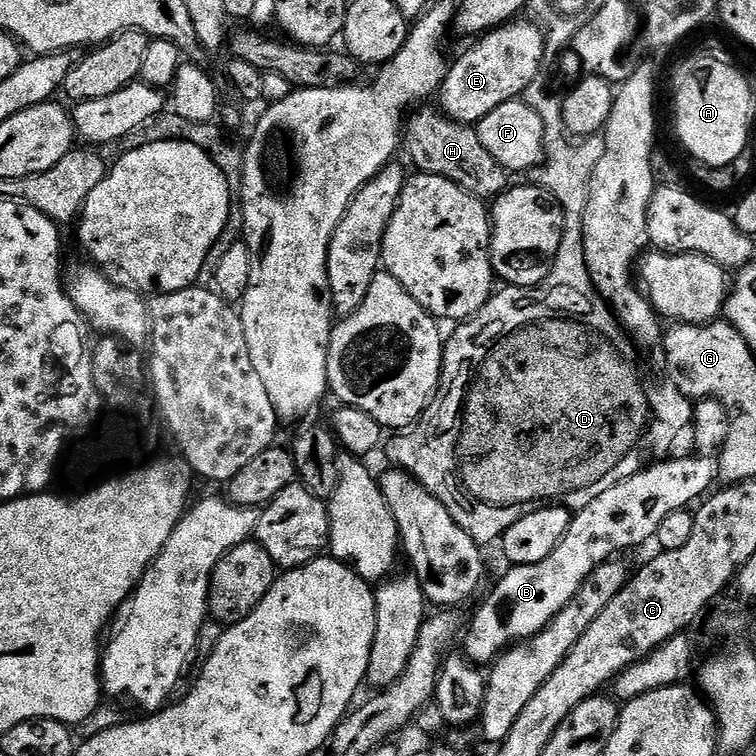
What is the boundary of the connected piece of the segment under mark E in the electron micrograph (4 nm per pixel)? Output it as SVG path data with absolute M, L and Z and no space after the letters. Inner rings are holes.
M517 18L483 33L479 39L469 44L472 45L457 60L451 61L448 72L444 75L444 82L440 85L438 101L440 100L439 107L444 115L458 121L459 124L475 126L482 118L486 118L486 114L490 114L490 110L498 110L498 106L506 102L521 99L526 86L541 79L540 67L543 66L544 60L546 61L546 36L531 19Z

